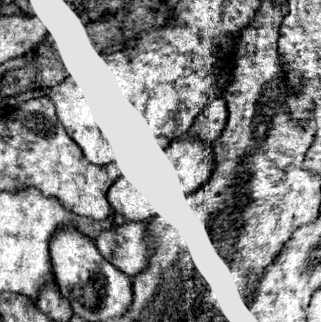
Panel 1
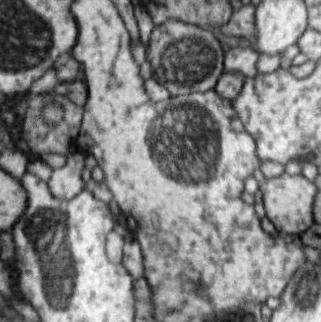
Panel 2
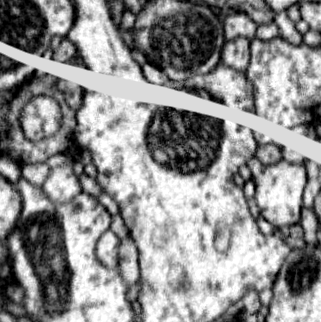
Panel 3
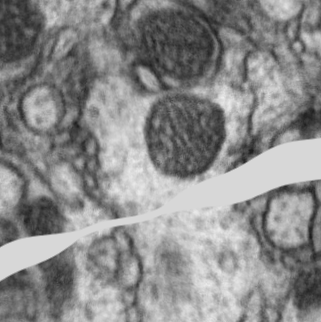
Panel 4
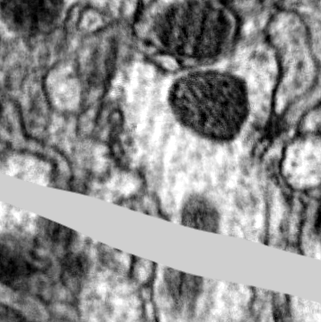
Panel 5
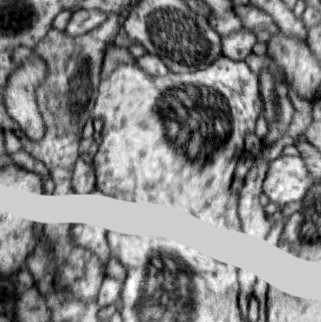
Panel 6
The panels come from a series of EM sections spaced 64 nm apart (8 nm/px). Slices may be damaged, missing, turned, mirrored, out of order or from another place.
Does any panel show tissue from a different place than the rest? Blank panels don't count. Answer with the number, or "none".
1

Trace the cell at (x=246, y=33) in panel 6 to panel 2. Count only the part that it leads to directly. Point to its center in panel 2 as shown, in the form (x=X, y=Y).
(x=229, y=86)

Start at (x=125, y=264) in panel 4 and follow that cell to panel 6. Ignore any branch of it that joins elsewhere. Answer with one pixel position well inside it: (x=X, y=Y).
(x=111, y=290)

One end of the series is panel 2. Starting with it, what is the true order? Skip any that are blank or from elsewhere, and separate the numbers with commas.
2, 3, 4, 5, 6

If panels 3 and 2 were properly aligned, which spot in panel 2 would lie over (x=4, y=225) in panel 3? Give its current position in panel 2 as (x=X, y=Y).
(x=13, y=221)

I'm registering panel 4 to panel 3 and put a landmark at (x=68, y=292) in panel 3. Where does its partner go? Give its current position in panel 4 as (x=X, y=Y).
(x=73, y=290)

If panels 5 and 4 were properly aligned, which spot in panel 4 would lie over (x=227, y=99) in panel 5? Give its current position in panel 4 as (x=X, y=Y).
(x=204, y=129)

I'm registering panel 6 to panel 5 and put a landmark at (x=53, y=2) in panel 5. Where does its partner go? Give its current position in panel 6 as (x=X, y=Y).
(x=36, y=14)

